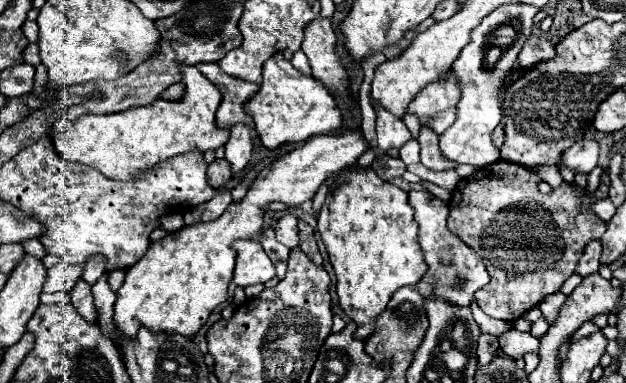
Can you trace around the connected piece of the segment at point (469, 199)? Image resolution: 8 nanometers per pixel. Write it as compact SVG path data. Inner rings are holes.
M504 160L480 168L474 176L460 180L450 200L448 230L456 234L464 244L478 252L488 268L490 282L476 292L478 306L492 318L514 322L526 310L538 306L548 294L560 292L562 284L576 270L576 264L584 252L584 246L592 238L600 238L606 230L606 222L600 220L592 210L582 206L576 198L576 186L562 184L550 196L538 192L536 182L540 178L530 168L508 164Z

